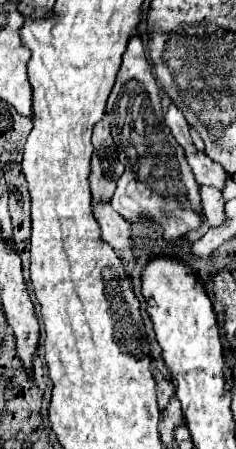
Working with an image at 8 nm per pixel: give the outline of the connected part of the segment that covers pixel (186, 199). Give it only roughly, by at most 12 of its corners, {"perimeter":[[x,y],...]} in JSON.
{"perimeter":[[142,39],[110,93],[112,207],[170,241],[200,225],[200,187],[164,123]]}

